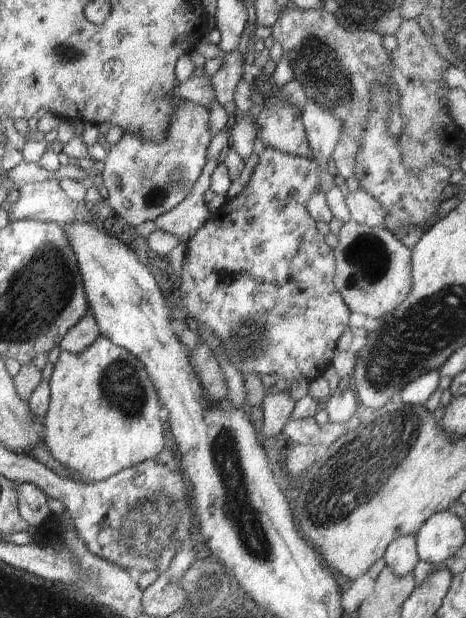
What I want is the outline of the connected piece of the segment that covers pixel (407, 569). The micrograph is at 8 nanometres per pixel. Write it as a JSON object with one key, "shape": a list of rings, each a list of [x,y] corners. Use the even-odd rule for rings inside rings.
{"shape":[[[404,536],[394,540],[387,547],[383,558],[394,576],[404,577],[411,574],[420,561],[415,536]]]}

